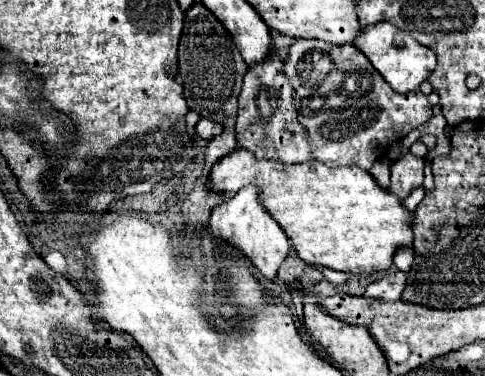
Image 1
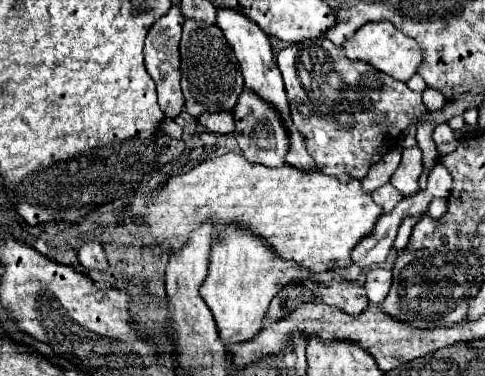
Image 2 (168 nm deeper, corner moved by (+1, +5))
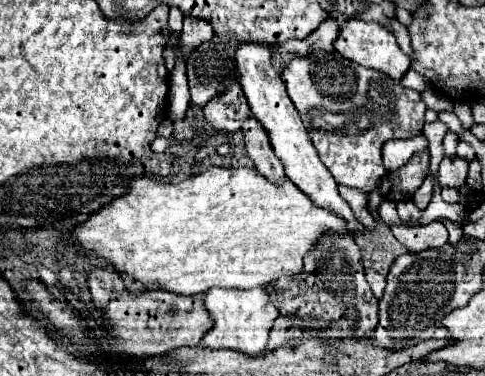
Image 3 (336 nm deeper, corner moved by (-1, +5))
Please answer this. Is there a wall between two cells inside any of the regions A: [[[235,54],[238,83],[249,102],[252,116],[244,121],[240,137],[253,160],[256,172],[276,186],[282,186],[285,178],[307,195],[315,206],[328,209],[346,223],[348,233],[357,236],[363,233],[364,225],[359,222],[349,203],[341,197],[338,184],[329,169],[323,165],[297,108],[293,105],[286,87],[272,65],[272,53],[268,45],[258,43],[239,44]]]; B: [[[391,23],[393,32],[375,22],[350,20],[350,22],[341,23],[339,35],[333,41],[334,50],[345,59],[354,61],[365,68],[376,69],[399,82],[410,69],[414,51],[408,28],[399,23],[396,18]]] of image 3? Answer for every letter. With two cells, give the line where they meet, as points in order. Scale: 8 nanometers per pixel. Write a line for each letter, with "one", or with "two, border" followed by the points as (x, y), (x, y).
A: two, border (252, 116), (255, 117), (268, 136), (270, 146), (282, 165), (286, 177)
B: two, border (392, 32), (399, 48), (411, 60)

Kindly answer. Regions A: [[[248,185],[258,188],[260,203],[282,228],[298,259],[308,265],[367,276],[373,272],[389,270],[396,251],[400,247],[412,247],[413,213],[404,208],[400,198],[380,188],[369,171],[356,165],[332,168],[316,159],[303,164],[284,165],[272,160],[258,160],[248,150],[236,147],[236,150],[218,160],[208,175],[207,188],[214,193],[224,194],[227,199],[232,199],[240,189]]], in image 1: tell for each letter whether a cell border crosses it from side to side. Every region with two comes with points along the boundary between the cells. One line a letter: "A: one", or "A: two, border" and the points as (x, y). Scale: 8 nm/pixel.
A: one

